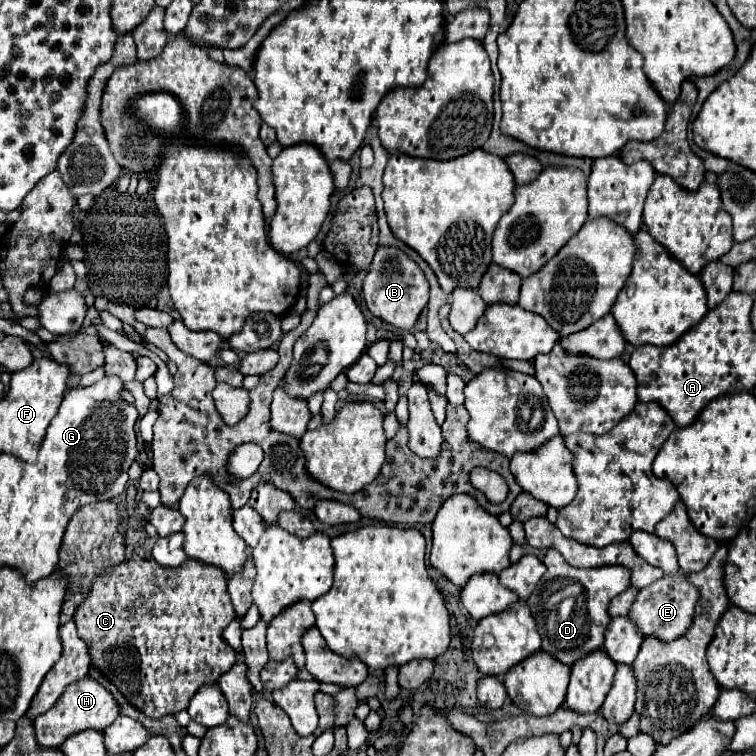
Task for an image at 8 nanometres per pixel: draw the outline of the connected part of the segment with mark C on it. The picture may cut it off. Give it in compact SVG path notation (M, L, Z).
M134 556L120 568L102 574L90 590L90 596L74 612L78 634L86 640L94 666L100 668L120 692L150 718L176 714L188 708L190 696L202 684L214 684L220 672L234 664L234 650L224 640L224 628L234 620L236 612L226 590L226 574L222 568L198 560L186 560L178 568L166 568L154 560Z

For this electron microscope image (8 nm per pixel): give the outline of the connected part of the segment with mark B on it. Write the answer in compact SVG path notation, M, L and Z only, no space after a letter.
M378 246L376 256L364 278L364 300L374 316L394 324L396 328L408 330L414 326L418 314L428 304L428 292L430 292L430 284L424 272L418 268L414 260L406 256L406 252L402 252L402 248Z

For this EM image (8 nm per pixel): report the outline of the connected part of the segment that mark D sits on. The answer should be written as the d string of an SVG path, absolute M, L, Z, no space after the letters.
M550 548L544 556L546 574L526 600L542 636L542 650L554 658L574 664L578 658L598 650L604 644L604 630L610 622L608 602L630 586L630 572L622 566L606 566L582 570L566 564L562 554Z

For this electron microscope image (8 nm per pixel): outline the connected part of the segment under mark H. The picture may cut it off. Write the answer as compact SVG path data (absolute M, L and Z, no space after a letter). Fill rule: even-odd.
M84 676L76 682L72 682L64 694L58 698L58 702L44 714L40 714L34 720L34 728L36 728L36 740L40 746L44 748L60 748L62 742L80 730L86 728L96 728L96 730L104 730L108 724L112 724L116 720L116 716L120 714L120 706L116 702L116 698L92 676Z

